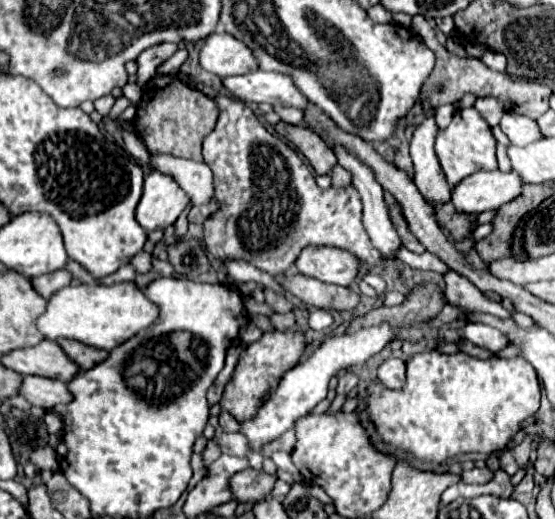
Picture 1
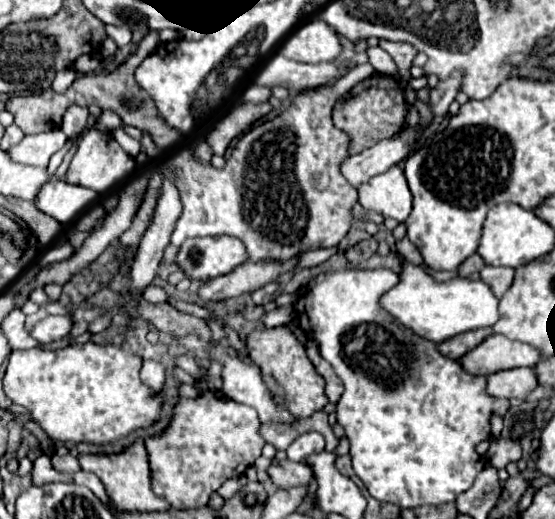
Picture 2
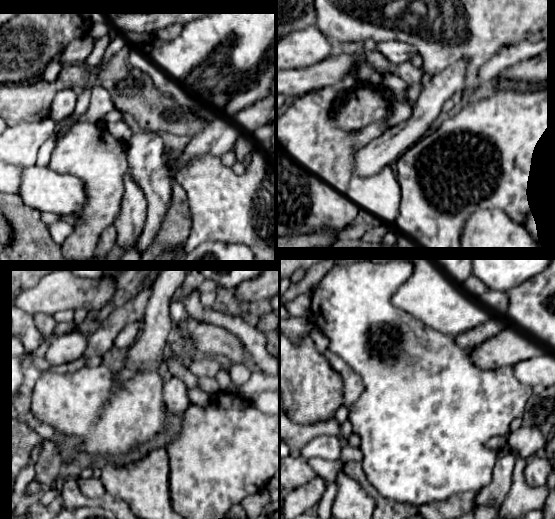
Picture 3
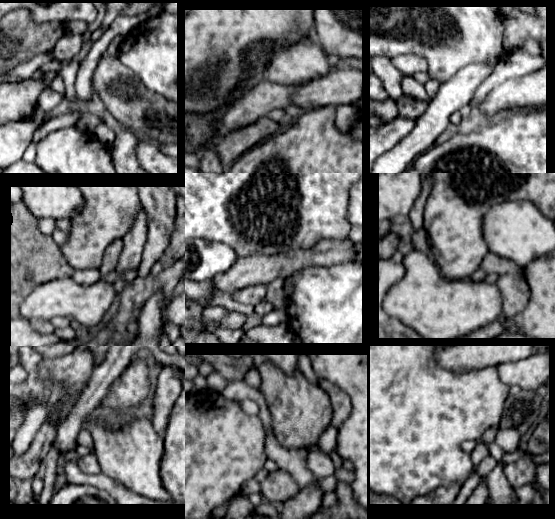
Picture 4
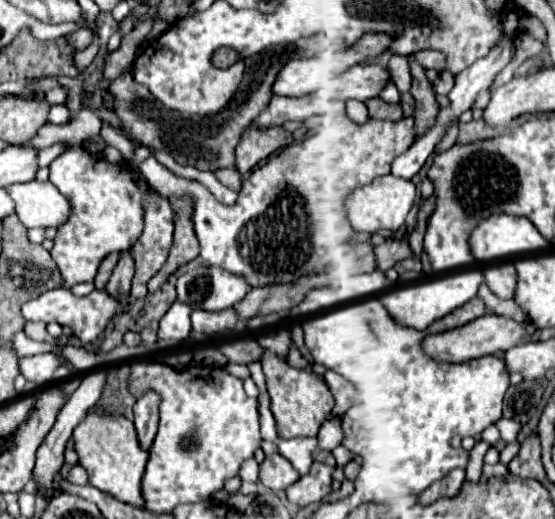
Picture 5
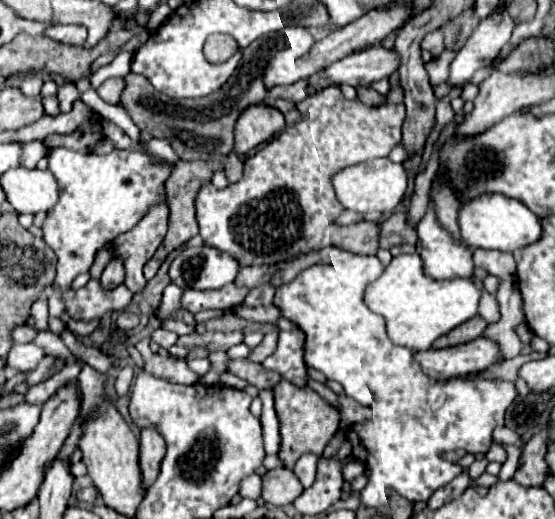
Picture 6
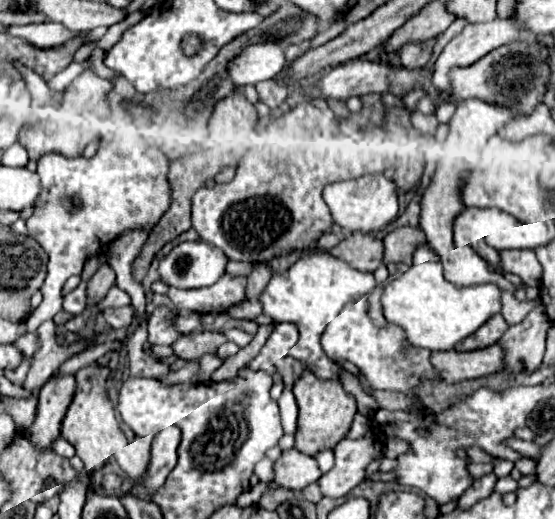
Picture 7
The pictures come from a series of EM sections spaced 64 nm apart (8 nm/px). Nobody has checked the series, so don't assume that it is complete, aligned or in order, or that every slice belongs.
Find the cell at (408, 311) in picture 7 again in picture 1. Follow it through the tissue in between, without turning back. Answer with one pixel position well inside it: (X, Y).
(101, 317)

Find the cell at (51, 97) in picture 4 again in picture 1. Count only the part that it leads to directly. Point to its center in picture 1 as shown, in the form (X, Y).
(490, 109)

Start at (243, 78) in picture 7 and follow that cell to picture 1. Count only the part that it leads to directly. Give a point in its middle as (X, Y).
(223, 56)

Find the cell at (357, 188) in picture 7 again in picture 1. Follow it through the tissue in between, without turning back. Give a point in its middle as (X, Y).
(162, 201)

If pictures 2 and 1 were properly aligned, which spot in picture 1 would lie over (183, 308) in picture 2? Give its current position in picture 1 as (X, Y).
(366, 315)

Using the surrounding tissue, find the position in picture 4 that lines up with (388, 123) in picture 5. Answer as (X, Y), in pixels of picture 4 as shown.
(376, 125)

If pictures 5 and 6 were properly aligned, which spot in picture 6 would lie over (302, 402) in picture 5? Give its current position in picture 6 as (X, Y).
(307, 417)

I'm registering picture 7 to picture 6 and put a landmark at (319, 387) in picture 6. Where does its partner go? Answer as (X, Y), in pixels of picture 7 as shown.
(339, 371)

